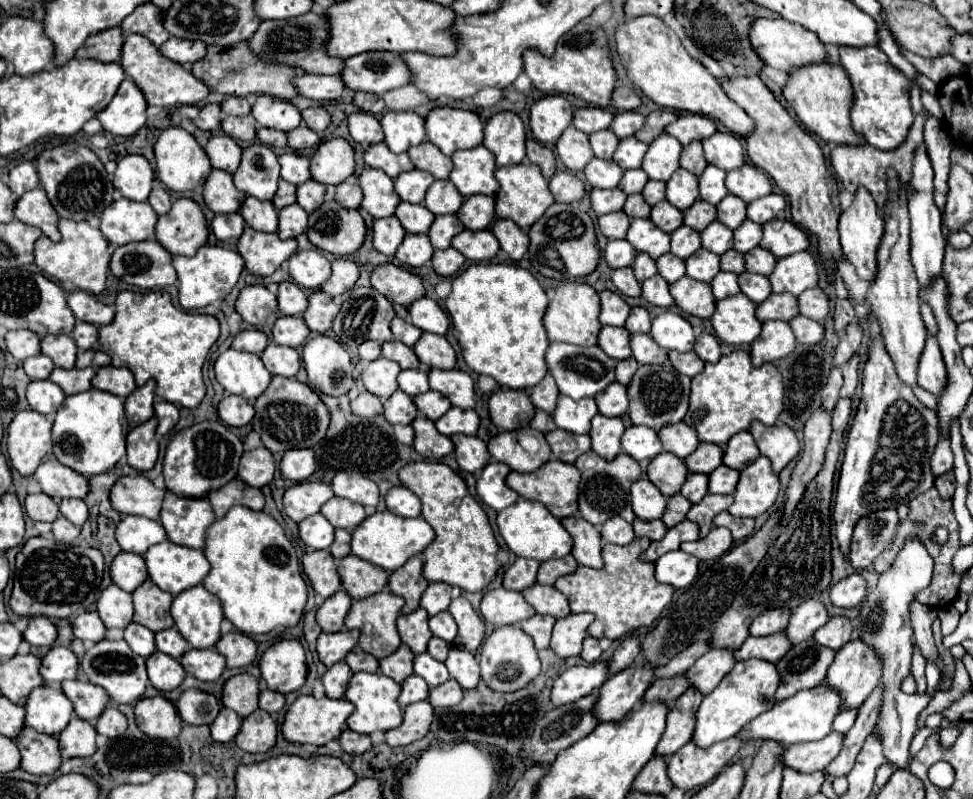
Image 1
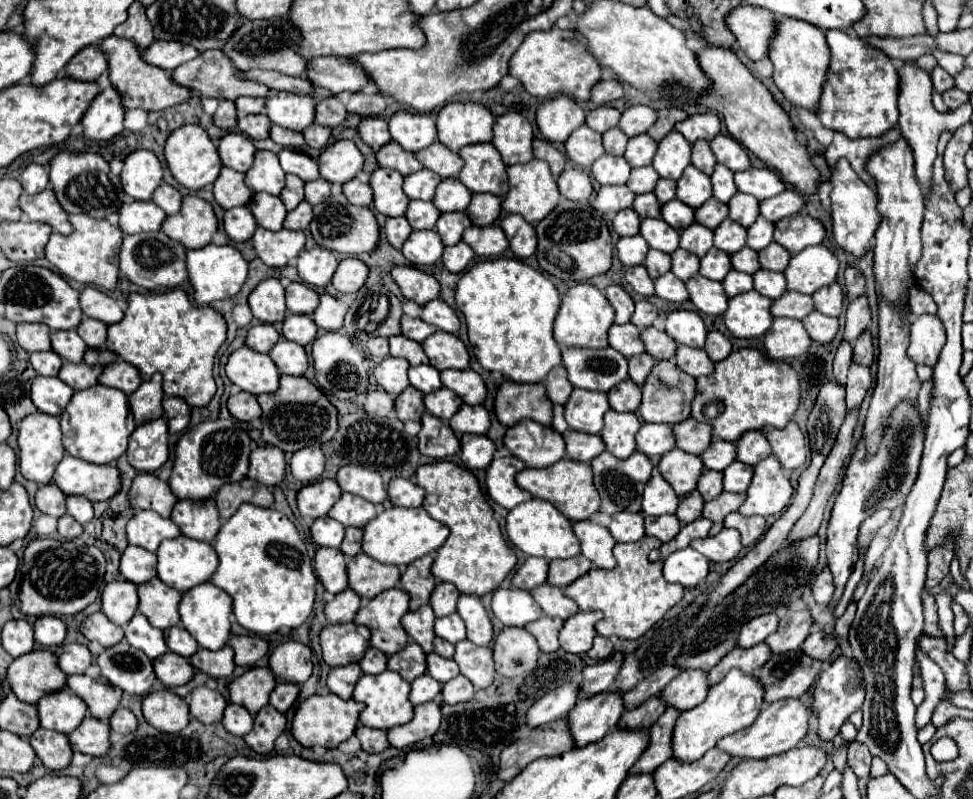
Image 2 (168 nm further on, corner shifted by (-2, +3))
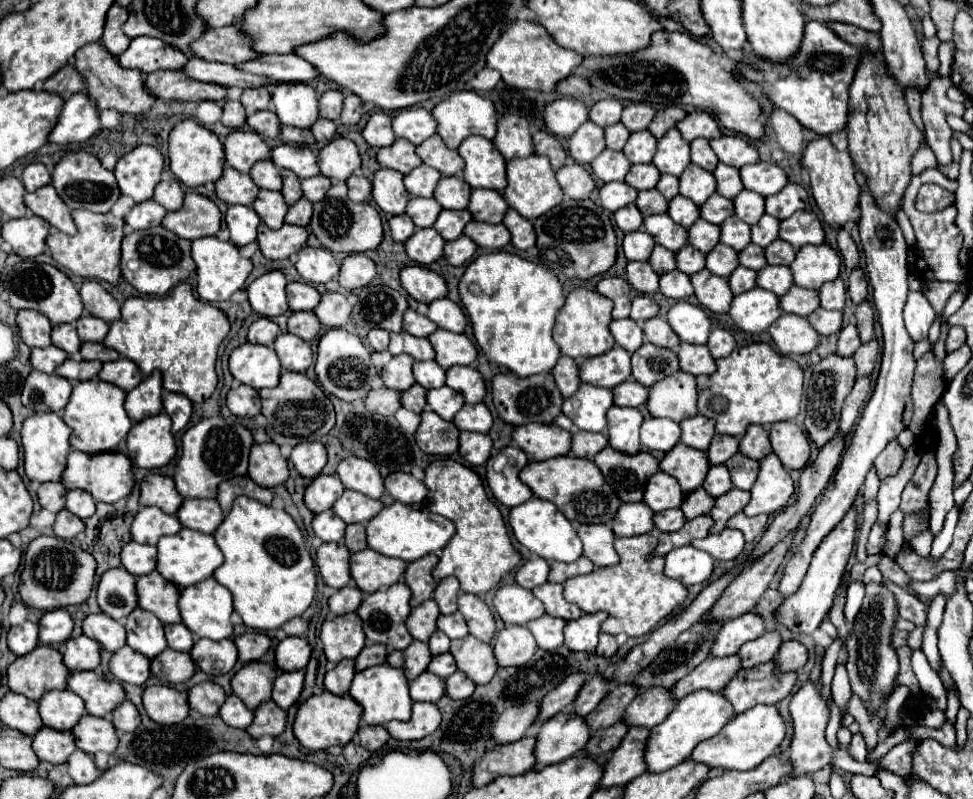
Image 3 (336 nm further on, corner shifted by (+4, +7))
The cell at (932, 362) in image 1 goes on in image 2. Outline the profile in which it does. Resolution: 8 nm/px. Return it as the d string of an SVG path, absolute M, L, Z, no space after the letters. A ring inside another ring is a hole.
M934 314L916 316L910 332L908 356L916 364L934 366L938 362L938 352L942 350L944 342L946 342L946 330L938 320L938 316Z

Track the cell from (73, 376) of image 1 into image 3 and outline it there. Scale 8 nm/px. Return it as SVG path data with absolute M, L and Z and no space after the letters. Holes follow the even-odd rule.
M66 358L64 364L60 364L56 368L56 374L70 380L72 384L78 384L78 382L84 382L84 380L92 380L98 372L100 372L102 364L100 362L84 362L84 360L72 360L72 358Z

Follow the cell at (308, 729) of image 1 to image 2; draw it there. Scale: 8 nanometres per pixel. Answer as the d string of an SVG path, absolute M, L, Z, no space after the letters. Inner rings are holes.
M336 694L310 696L296 710L296 716L292 720L292 736L306 748L312 746L338 748L340 742L348 740L354 734L360 712L362 712L362 704L358 704L356 700L342 700Z

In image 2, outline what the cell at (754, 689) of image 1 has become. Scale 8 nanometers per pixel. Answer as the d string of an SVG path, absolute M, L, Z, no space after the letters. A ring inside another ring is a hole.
M730 670L726 678L712 686L706 694L706 700L692 708L690 712L682 712L678 716L674 734L672 734L672 758L680 762L694 762L704 756L714 744L728 734L734 734L746 726L750 726L762 708L762 688L758 688L758 678L742 676L738 670Z

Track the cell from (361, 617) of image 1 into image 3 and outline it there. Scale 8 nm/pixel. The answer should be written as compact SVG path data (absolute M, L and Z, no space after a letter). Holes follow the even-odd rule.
M396 582L384 590L374 592L374 594L364 594L362 604L358 608L358 616L364 622L364 632L370 642L384 644L388 650L404 650L412 642L412 636L404 624L410 614L410 604L408 604L410 594L412 592L404 582Z

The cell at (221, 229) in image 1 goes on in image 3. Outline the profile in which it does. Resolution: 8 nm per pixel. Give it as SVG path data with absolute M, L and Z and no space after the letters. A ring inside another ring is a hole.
M228 206L224 220L230 230L230 240L236 246L246 246L256 240L256 228L260 224L260 218L250 206Z

